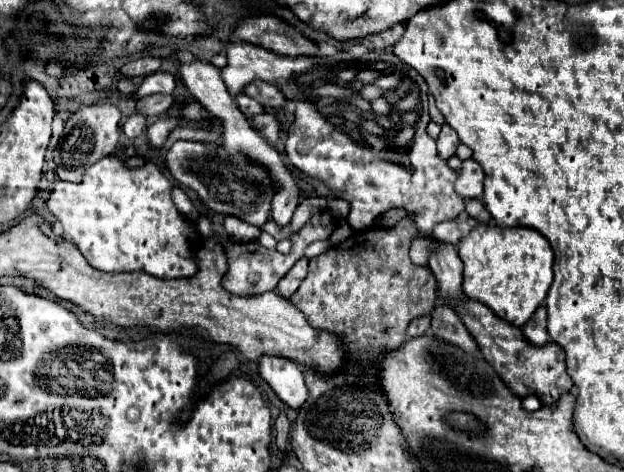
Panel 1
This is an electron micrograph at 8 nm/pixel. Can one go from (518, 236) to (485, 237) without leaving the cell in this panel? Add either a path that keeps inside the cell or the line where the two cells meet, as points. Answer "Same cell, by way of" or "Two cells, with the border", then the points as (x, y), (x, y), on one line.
Same cell, by way of (509, 239), (502, 244), (498, 238)

